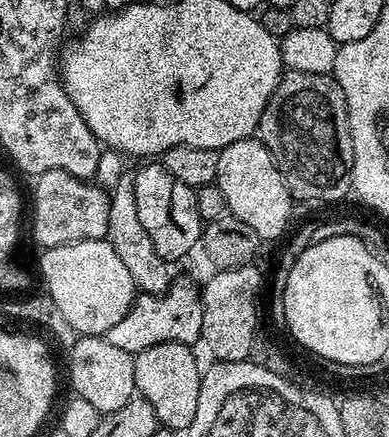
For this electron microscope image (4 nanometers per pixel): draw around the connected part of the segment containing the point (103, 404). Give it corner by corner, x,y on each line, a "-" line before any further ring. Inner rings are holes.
80,336
67,353
68,376
72,379
72,392
91,402
94,410
107,414
126,406
137,395
134,382
135,355
114,346
103,336

